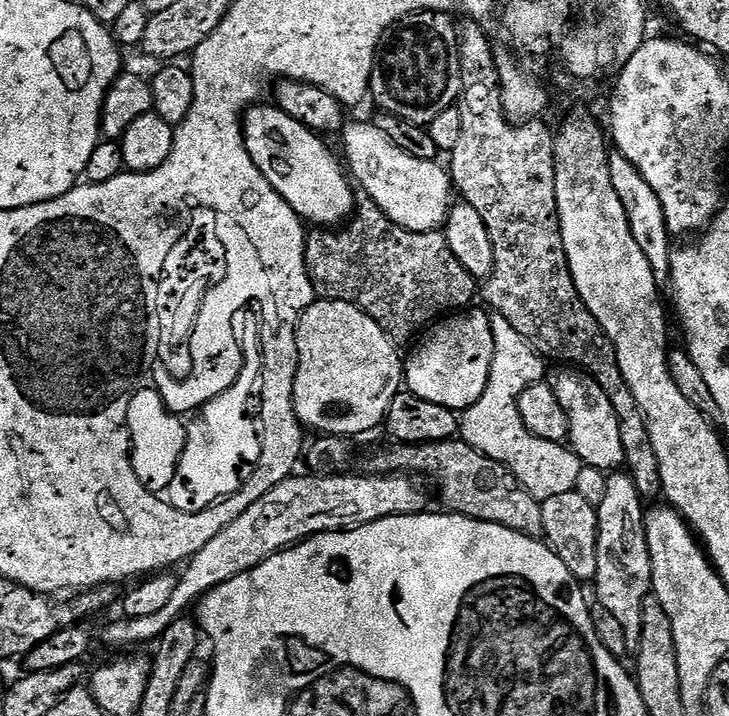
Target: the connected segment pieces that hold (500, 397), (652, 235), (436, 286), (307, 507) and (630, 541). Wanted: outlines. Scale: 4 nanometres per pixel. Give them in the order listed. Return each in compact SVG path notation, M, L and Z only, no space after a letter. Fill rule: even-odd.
M496 313L491 315L491 333L494 334L494 360L489 378L492 388L486 386L471 408L463 409L459 435L474 450L509 468L535 500L543 502L557 494L573 491L582 467L579 458L571 447L563 443L555 444L530 434L517 406L518 398L526 386L541 383L545 379L545 359L529 346L506 318Z
M613 151L608 157L610 166L610 183L618 193L618 199L626 210L626 222L630 222L630 234L634 234L634 242L646 254L646 262L650 262L650 270L654 274L657 285L669 283L672 275L672 254L674 237L666 226L666 214L662 210L662 202L658 202L658 194L650 190L650 182L638 174L638 170L618 151ZM673 243L673 244L672 244Z
M367 194L355 201L354 215L339 230L313 232L316 233L313 236L311 233L306 240L303 267L308 268L306 276L311 280L317 297L350 302L361 308L397 345L404 346L407 340L415 341L445 314L467 309L471 305L468 303L478 296L478 280L455 257L443 231L412 232L398 226Z
M296 474L278 486L268 491L262 498L258 499L249 510L240 514L238 518L226 526L214 536L198 552L191 557L183 567L183 574L177 577L174 588L174 598L165 608L157 613L150 614L145 618L119 618L120 620L107 626L104 632L104 640L112 646L130 646L132 644L152 643L157 641L161 634L169 629L178 619L181 619L191 605L192 607L203 599L205 593L210 589L217 588L222 582L230 581L246 572L251 572L264 560L276 555L277 552L285 550L309 536L320 535L323 532L345 531L349 528L360 527L372 521L378 521L390 516L410 516L425 511L428 507L428 498L424 491L418 490L417 484L411 477L404 474L370 474L364 476L320 476L324 474L308 474L312 476L300 476Z
M616 470L608 476L606 482L606 498L596 509L598 514L598 570L594 587L595 599L618 622L622 622L622 630L626 633L626 646L635 650L640 646L642 638L642 610L644 600L652 592L652 563L650 550L646 542L645 501L640 499L634 482L627 471Z

